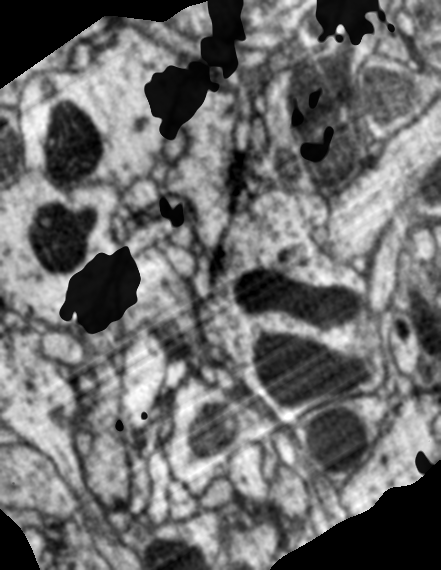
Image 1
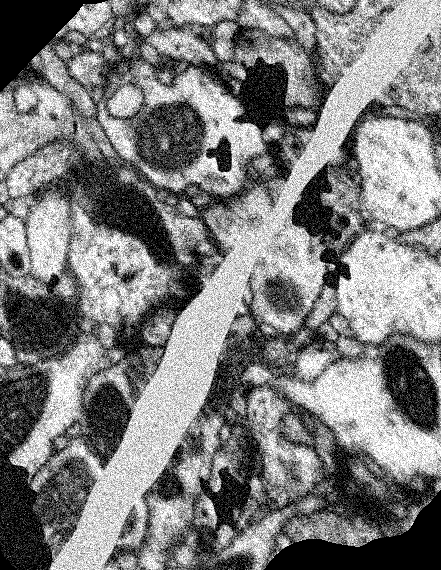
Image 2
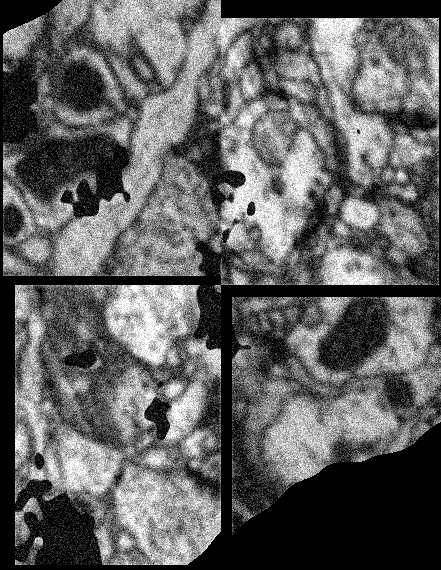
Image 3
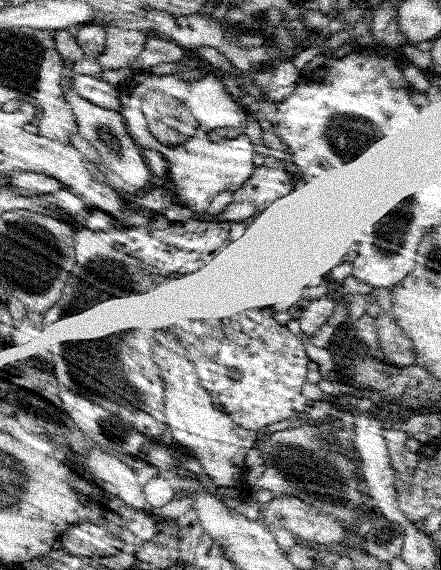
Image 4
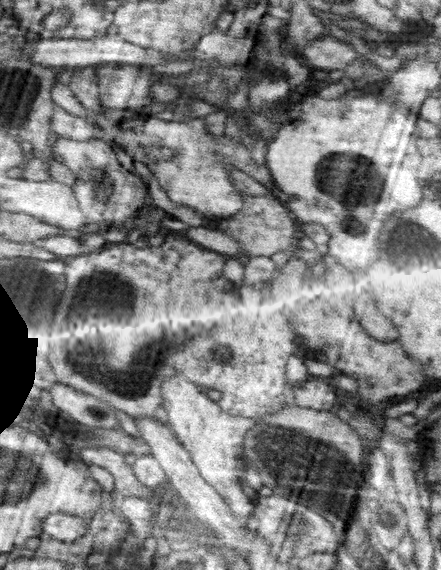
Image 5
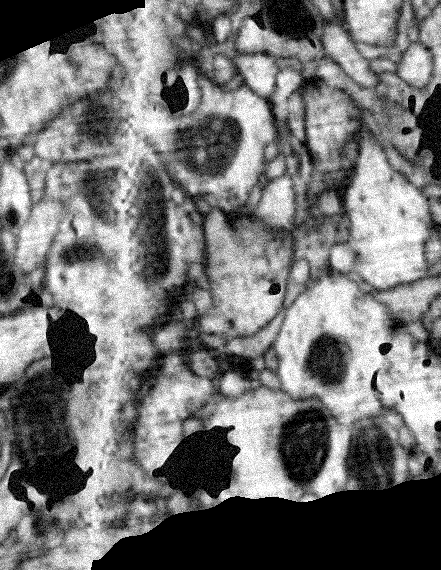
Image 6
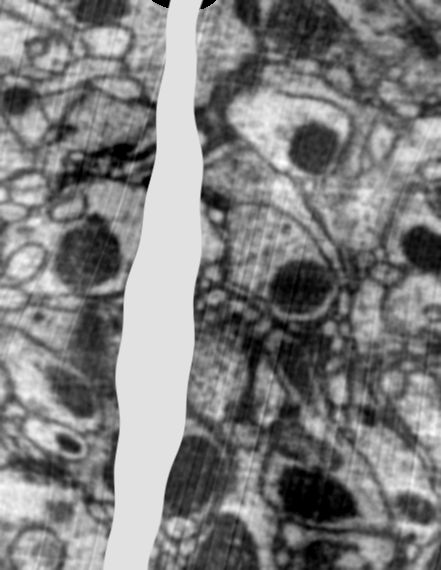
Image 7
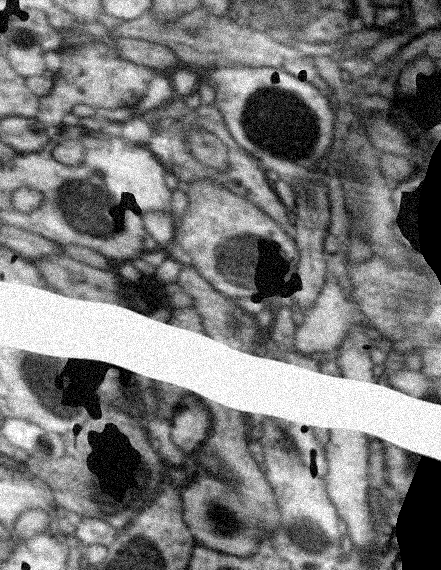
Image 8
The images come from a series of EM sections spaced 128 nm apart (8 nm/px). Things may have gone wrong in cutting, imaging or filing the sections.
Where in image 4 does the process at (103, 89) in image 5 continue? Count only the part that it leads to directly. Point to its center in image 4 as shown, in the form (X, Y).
(121, 48)

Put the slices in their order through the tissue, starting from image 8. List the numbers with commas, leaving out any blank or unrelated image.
8, 7, 2, 6, 1, 5, 4, 3

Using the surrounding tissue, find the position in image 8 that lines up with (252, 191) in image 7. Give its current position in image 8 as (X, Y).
(208, 159)

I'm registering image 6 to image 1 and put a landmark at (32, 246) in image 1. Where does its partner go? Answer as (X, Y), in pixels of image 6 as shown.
(358, 358)

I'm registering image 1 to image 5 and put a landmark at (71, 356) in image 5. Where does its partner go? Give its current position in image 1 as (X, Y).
(371, 372)

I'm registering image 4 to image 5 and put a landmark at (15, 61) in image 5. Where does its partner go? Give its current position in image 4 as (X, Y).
(25, 23)

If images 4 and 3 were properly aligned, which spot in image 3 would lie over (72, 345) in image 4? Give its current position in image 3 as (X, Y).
(49, 144)

